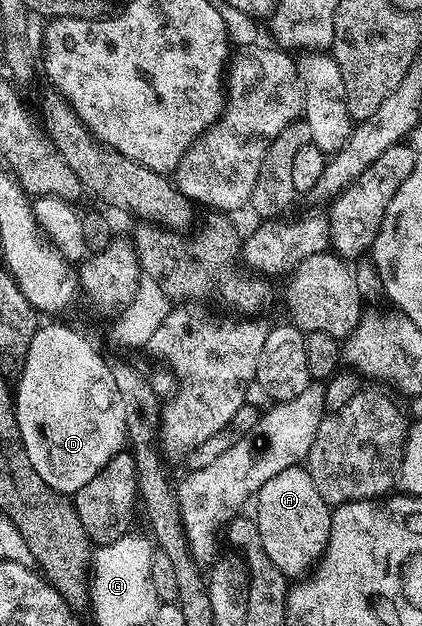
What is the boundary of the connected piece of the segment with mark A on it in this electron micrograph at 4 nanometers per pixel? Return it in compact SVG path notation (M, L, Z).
M291 466L286 472L278 472L274 480L262 484L254 496L255 502L256 531L266 556L270 556L272 563L289 580L307 575L304 573L308 569L311 571L324 557L332 527L332 510L322 496L318 496L318 488L314 488L314 480L307 469Z

